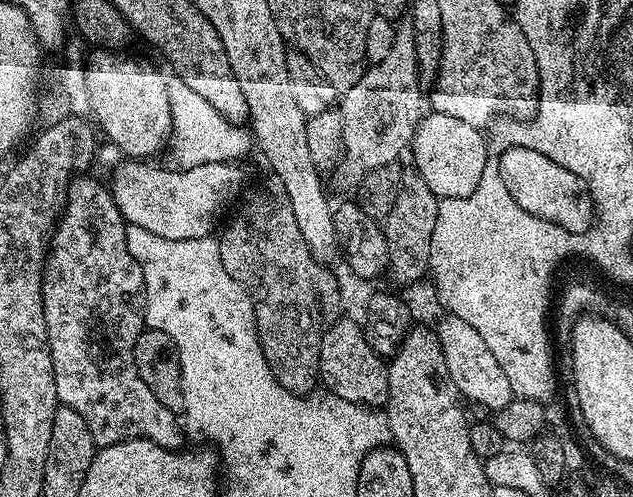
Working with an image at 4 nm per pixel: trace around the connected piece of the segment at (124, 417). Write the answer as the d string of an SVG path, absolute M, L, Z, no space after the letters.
M77 176L70 181L65 209L58 217L51 235L45 272L41 279L41 303L58 403L71 407L79 412L79 416L83 416L83 420L87 420L94 447L119 444L129 438L142 438L168 450L182 449L182 419L155 400L151 388L143 384L135 368L135 340L146 329L145 281L139 264L127 248L127 223L121 217L110 187L85 177L89 176Z

